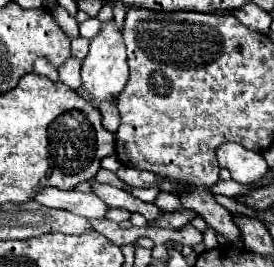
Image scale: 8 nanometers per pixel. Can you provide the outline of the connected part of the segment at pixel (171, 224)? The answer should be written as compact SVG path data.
M177 209L173 213L163 211L163 215L159 219L151 219L147 221L147 227L165 227L165 229L181 229L187 223L191 223L191 219L195 219L197 213L193 209Z

